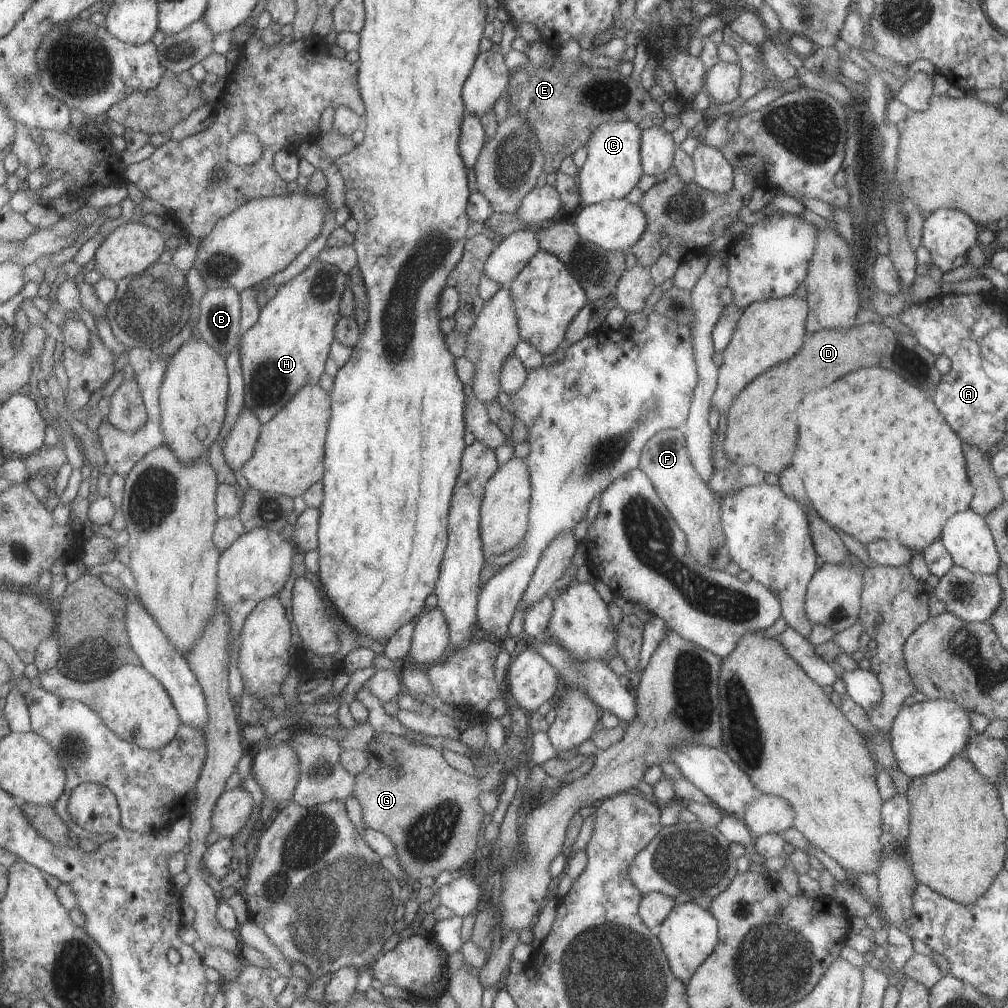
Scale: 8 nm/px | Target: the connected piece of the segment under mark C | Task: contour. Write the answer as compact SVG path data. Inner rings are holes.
M631 120L604 123L591 134L587 141L587 160L579 174L585 206L624 199L636 188L643 175L642 134L643 129Z

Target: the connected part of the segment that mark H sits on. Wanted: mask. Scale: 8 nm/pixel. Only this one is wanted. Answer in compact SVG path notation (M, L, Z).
M314 260L289 283L281 285L277 295L263 308L258 324L243 335L242 366L246 376L246 406L258 414L262 424L274 420L305 386L318 384L327 372L339 322L343 320L341 304L351 276L338 266Z

